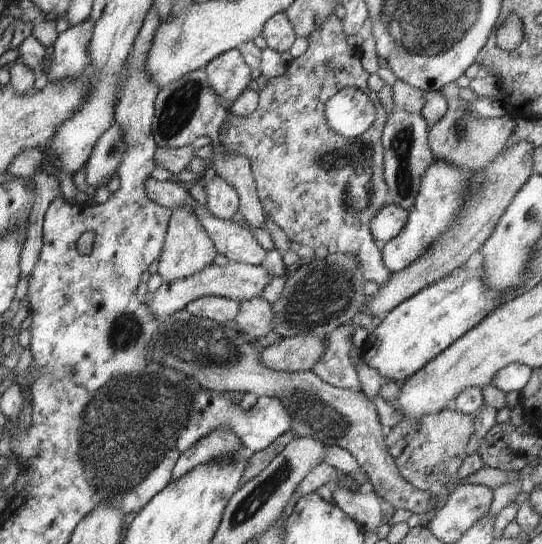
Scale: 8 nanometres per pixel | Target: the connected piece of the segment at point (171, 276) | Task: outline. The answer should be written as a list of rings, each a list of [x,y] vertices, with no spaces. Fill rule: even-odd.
[[[176,205],[176,209],[172,209],[162,253],[158,257],[157,273],[160,273],[163,283],[174,283],[198,273],[200,269],[213,264],[216,254],[217,249],[196,219],[196,213],[192,213],[188,205]]]

